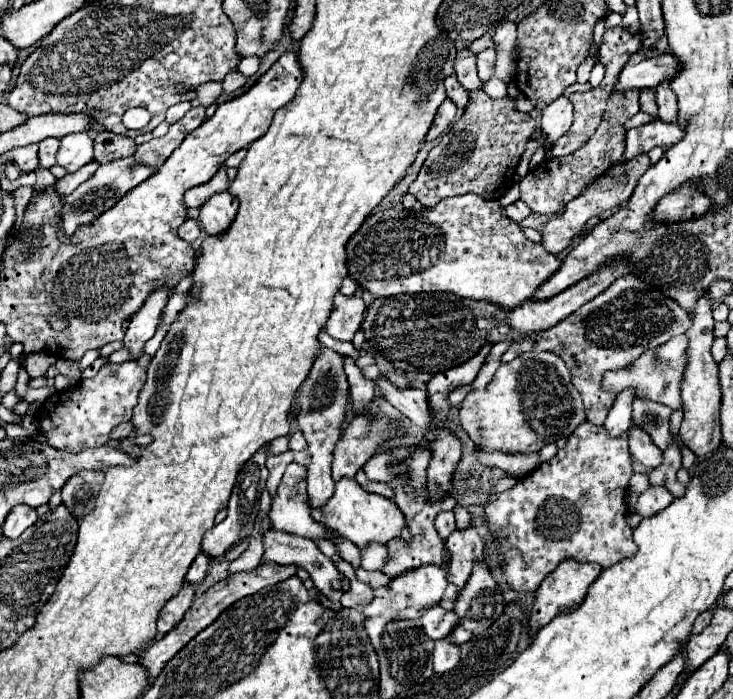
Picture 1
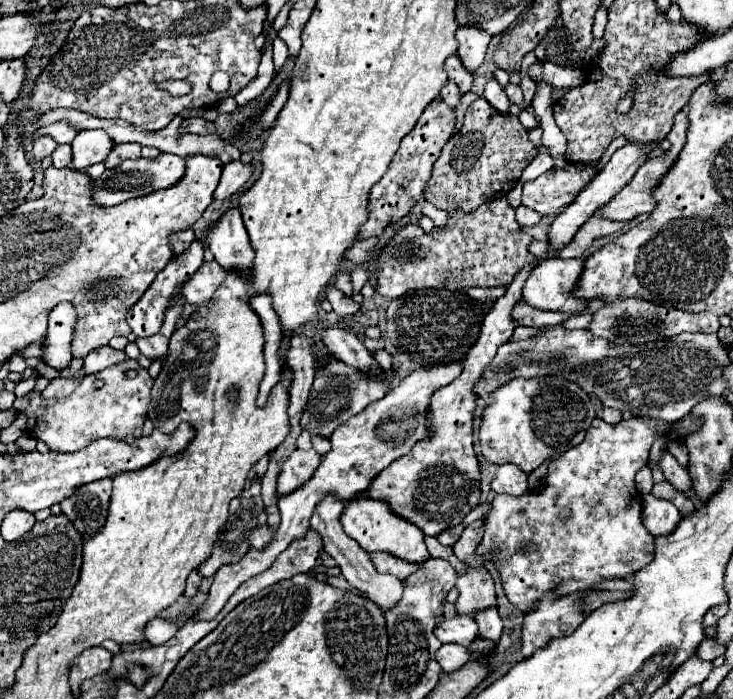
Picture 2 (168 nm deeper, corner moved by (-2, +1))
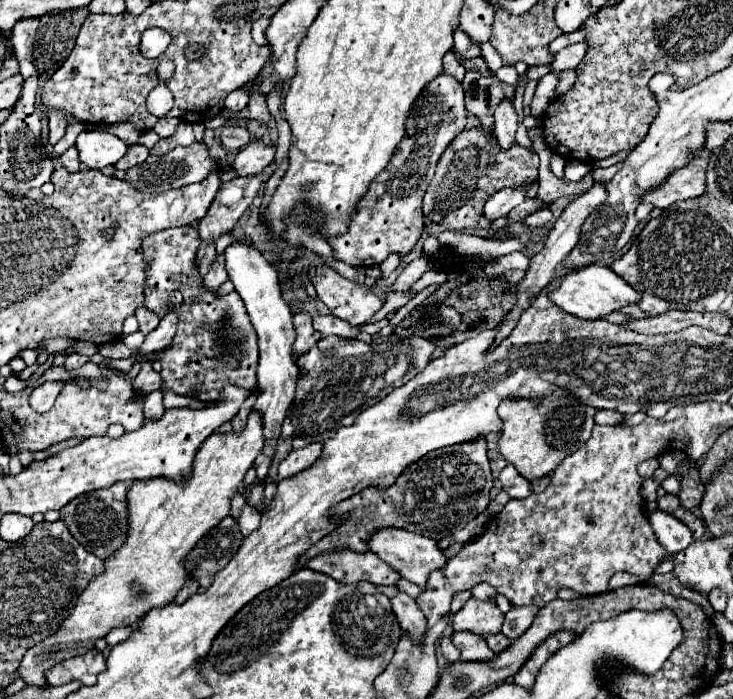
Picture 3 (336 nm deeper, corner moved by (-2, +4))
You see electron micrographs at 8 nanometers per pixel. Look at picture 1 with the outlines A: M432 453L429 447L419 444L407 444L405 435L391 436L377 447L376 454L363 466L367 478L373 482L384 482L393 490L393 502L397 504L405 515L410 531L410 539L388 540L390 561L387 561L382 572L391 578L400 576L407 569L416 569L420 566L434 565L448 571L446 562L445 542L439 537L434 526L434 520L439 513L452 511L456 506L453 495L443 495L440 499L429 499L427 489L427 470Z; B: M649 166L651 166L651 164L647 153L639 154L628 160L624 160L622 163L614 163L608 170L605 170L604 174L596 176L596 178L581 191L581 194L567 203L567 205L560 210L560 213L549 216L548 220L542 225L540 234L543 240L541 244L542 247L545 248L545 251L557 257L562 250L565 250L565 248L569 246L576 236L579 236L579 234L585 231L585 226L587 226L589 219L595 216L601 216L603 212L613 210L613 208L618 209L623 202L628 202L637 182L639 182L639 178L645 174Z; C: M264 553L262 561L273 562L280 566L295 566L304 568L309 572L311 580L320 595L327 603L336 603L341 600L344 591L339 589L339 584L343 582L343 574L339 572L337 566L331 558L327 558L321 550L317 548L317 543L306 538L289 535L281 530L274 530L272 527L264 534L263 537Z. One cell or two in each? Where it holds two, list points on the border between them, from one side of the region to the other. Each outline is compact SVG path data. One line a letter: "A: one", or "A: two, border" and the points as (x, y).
A: one
B: one
C: one

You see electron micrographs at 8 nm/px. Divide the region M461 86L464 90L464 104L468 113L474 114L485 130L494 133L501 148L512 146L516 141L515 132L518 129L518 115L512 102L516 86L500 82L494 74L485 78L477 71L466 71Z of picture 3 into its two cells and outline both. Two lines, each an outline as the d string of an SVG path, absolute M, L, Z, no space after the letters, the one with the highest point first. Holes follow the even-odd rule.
M466 71L461 86L466 110L474 114L487 131L492 131L494 126L495 107L503 100L513 100L516 91L516 86L500 82L494 74L485 78L477 71Z
M503 100L498 107L495 107L492 133L497 137L501 148L509 148L515 143L515 132L518 129L517 117L512 100Z

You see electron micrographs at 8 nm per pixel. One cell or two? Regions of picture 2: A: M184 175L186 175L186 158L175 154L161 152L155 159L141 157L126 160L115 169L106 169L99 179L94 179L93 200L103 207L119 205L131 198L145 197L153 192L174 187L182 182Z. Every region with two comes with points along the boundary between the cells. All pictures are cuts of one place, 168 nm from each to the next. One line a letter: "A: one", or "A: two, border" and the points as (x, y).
A: one

